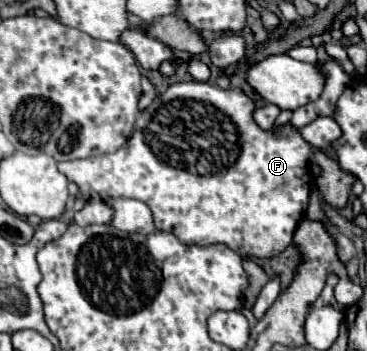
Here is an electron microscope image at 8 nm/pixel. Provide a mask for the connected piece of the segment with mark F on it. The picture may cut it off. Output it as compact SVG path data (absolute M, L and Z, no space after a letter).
M175 82L171 84L163 96L159 94L153 104L139 114L133 134L127 140L127 144L123 148L119 148L113 154L101 154L101 156L93 156L93 158L85 158L85 160L69 160L69 162L59 162L57 168L59 172L63 172L71 182L75 182L79 186L79 202L75 202L75 210L79 210L83 206L83 202L91 196L101 196L101 198L135 198L145 202L151 212L153 212L153 220L155 220L155 228L161 232L171 232L179 238L179 242L187 244L187 246L211 246L211 244L225 244L231 250L237 250L239 254L255 254L259 258L267 258L267 256L275 256L279 252L283 252L291 240L293 240L293 232L297 228L297 224L305 218L305 208L307 208L307 200L309 200L309 192L311 192L311 172L309 172L309 160L311 160L311 146L309 142L303 140L303 136L291 126L287 124L279 138L273 136L273 132L265 132L261 130L255 120L253 120L253 110L255 104L253 100L249 100L241 90L221 90L215 84L207 84L207 82Z

